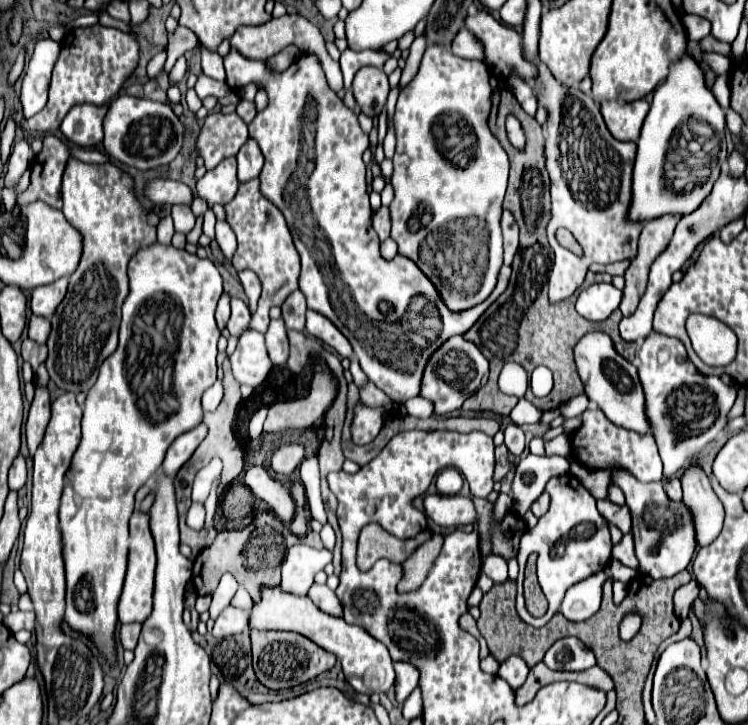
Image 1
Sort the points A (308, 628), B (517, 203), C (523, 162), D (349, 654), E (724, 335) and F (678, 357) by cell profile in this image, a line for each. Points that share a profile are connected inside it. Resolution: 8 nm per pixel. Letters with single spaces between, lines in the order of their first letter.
A D
B C
E
F

